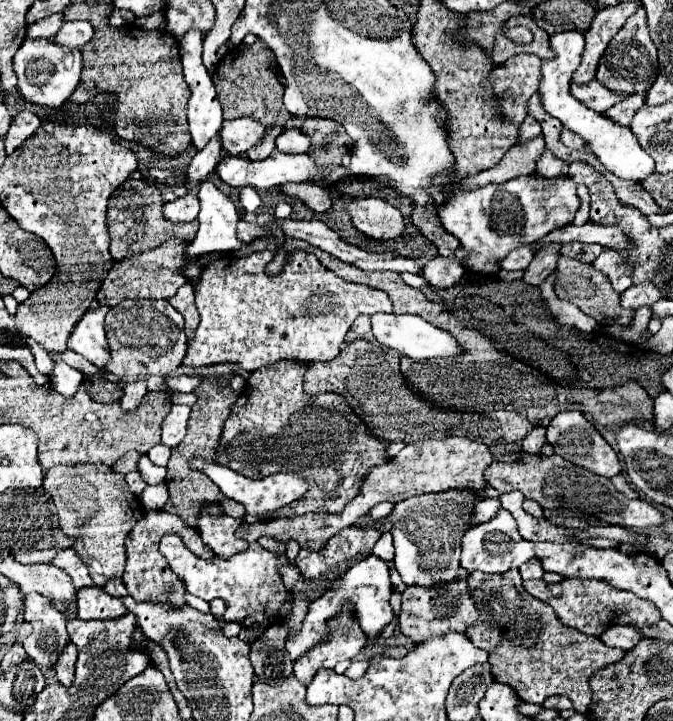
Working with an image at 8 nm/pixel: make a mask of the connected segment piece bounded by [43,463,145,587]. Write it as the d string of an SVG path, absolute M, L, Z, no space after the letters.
M103 463L97 465L57 465L45 473L43 489L53 497L59 525L67 537L75 539L73 549L89 569L97 587L105 587L109 579L121 579L125 569L125 537L143 517L145 509L129 491L121 473L113 473Z

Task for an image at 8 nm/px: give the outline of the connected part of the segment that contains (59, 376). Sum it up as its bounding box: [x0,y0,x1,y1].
[49,361,83,399]

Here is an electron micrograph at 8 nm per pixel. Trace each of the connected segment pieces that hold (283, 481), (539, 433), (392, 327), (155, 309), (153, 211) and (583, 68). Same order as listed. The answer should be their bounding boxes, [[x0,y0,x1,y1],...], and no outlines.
[[189,457,307,522],[523,427,545,453],[371,313,459,359],[105,299,187,377],[107,179,199,261],[573,1,639,83]]

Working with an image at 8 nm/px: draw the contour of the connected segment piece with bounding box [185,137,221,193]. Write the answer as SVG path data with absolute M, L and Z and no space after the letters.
M213 137L203 151L197 151L191 165L185 171L185 187L187 193L197 193L201 181L213 171L217 157L221 157L221 143L219 137Z

